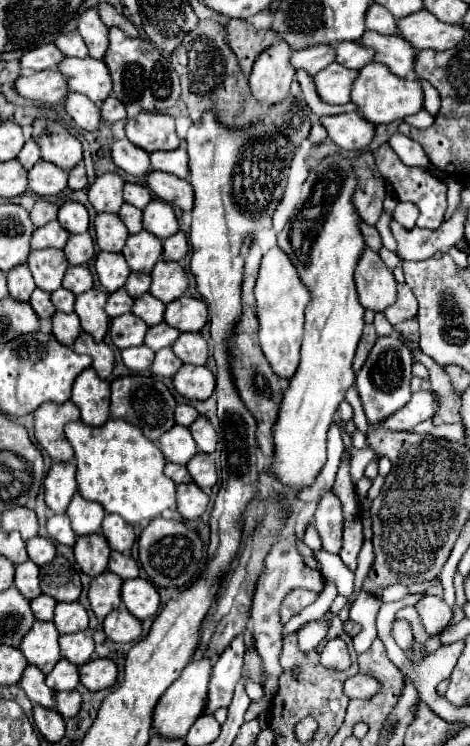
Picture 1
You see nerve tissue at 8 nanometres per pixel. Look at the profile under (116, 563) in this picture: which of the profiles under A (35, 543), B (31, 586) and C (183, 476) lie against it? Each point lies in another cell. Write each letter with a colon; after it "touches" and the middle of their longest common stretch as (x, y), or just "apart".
A: apart
B: apart
C: apart

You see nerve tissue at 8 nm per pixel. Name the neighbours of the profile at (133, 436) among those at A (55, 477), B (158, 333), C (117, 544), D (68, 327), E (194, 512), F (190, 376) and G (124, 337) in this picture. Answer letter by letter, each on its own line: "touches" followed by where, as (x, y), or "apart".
A: touches (75, 475)
B: apart
C: touches (121, 517)
D: apart
E: touches (176, 492)
F: apart
G: apart

